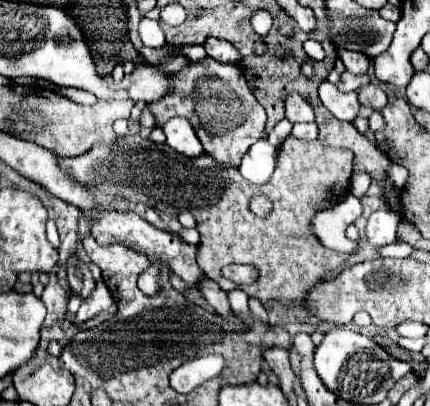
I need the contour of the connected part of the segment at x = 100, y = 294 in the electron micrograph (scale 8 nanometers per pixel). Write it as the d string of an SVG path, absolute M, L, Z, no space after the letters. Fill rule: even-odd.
M98 281L98 283L96 283L94 293L92 293L88 299L84 299L84 301L82 301L82 305L80 305L78 313L76 313L74 325L82 325L84 321L88 321L88 319L96 317L98 313L106 311L112 303L114 303L114 301L112 301L112 295L110 295L108 287L104 285L104 281Z

